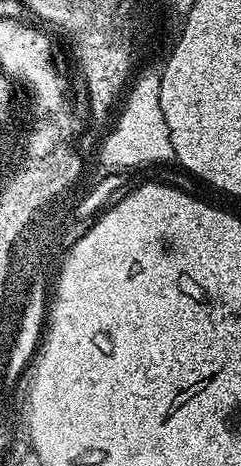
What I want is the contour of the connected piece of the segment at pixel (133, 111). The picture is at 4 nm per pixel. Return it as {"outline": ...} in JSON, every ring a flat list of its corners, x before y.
{"outline":[[143,66,136,72,106,138,101,143,101,159,109,167,145,167,148,163,165,163,173,159,171,137,167,133,167,123,163,109,159,105,160,70,155,66]]}

